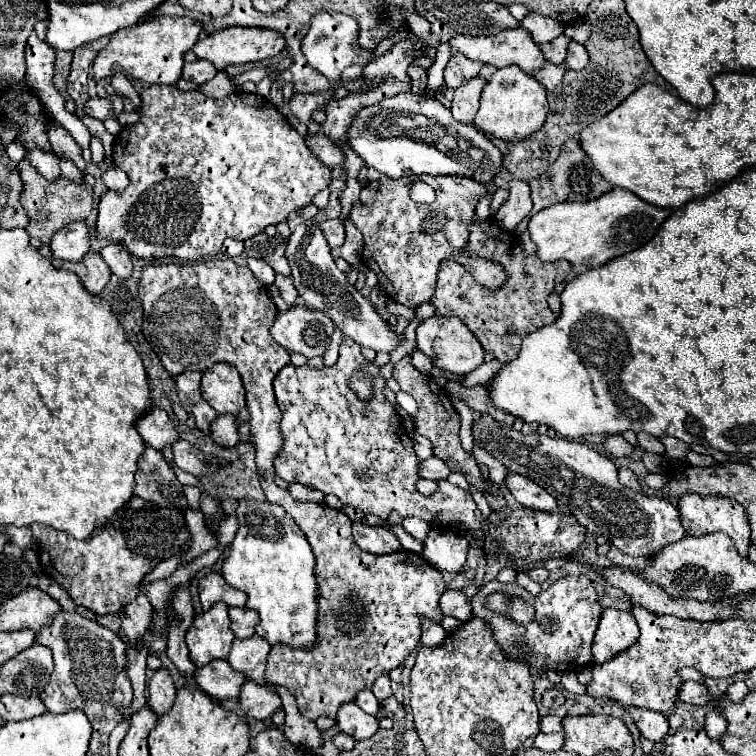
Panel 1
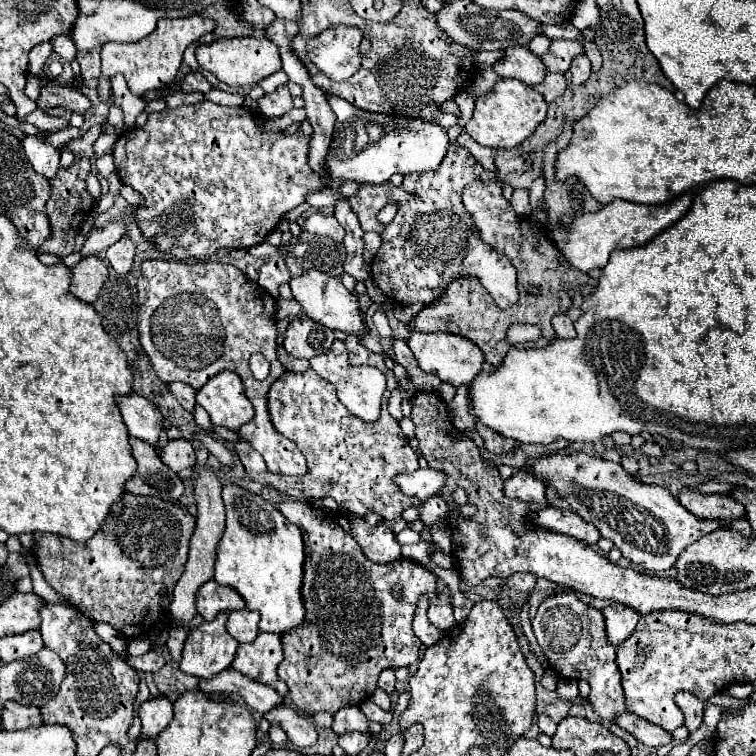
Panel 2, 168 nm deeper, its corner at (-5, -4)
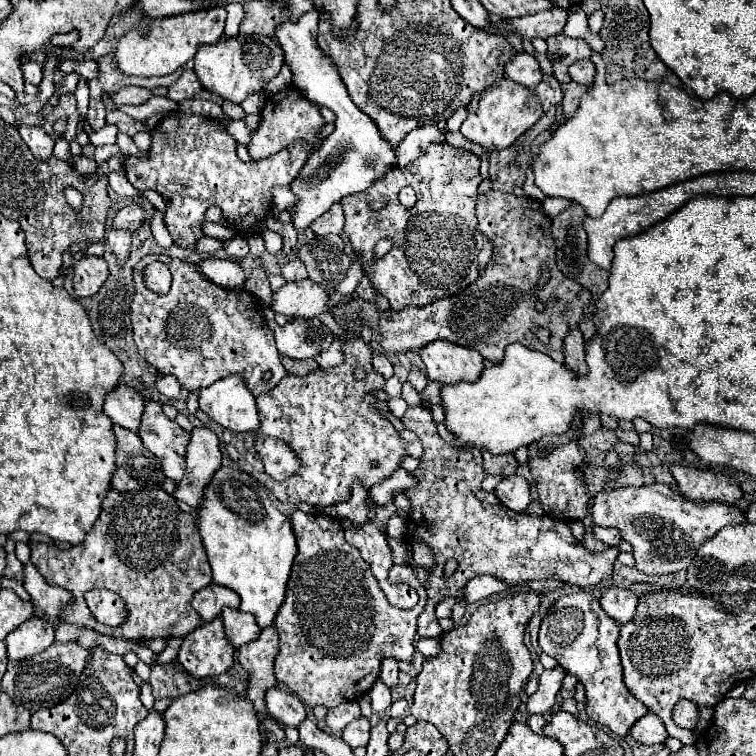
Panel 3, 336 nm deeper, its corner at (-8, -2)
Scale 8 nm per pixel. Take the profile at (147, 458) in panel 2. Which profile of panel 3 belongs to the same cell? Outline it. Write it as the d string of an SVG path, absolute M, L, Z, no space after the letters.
M113 426L117 438L117 468L111 478L111 488L129 492L141 488L159 488L159 482L165 480L161 474L161 464L145 446L137 432Z

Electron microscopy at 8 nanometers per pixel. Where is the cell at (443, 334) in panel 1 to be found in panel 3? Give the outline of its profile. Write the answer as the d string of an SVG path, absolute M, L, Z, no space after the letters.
M445 340L429 342L419 354L427 366L427 378L441 384L473 382L483 370L483 358L477 350Z

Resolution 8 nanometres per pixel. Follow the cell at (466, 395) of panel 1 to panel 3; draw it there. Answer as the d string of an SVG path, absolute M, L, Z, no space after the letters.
M483 454L483 470L485 474L499 474L499 476L509 476L515 474L517 462L513 454L505 456L493 456L493 454Z

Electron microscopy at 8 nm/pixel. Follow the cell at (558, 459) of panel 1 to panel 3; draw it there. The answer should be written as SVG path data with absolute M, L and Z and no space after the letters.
M665 484L639 488L603 490L593 498L591 514L597 526L615 526L621 538L631 542L635 568L645 574L675 574L687 570L701 544L729 524L743 524L745 516L737 506L723 502L693 502Z

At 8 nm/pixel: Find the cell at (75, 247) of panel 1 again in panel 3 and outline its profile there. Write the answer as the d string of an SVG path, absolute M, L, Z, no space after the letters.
M129 204L121 208L115 218L113 218L113 228L123 228L123 230L137 230L145 222L145 210L139 204Z

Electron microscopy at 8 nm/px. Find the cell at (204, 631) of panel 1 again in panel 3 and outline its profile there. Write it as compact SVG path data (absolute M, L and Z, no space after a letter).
M221 618L205 622L185 636L179 650L179 664L195 678L207 678L227 672L233 666L235 648L227 642Z

